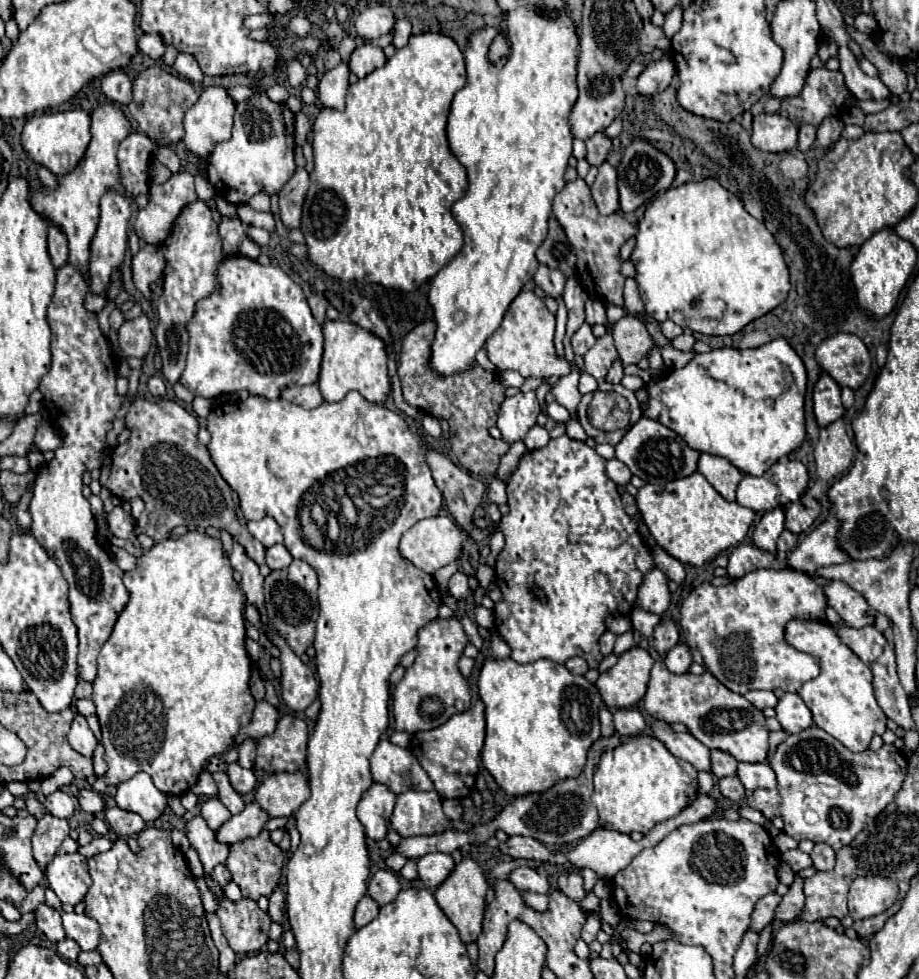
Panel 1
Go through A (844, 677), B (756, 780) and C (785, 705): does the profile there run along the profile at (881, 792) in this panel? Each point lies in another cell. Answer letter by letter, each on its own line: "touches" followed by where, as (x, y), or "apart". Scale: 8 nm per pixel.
A: touches (839, 740)
B: touches (768, 788)
C: touches (801, 730)

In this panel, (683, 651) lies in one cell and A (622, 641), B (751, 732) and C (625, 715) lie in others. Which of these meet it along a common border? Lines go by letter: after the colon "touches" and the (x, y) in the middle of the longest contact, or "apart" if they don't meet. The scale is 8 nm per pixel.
A: apart
B: touches (670, 670)
C: apart

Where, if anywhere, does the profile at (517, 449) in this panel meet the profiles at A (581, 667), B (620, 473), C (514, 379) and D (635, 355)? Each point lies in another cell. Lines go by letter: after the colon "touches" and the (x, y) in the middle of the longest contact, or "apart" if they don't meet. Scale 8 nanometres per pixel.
A: apart
B: apart
C: apart
D: apart

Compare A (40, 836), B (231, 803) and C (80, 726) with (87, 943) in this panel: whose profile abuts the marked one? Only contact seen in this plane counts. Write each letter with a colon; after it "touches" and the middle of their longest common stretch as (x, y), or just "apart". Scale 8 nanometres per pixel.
A: apart
B: apart
C: apart

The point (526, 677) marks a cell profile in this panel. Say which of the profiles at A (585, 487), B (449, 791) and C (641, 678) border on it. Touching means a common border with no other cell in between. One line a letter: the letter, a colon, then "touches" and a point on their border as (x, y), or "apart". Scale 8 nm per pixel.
A: touches (536, 660)
B: touches (485, 731)
C: touches (599, 693)

